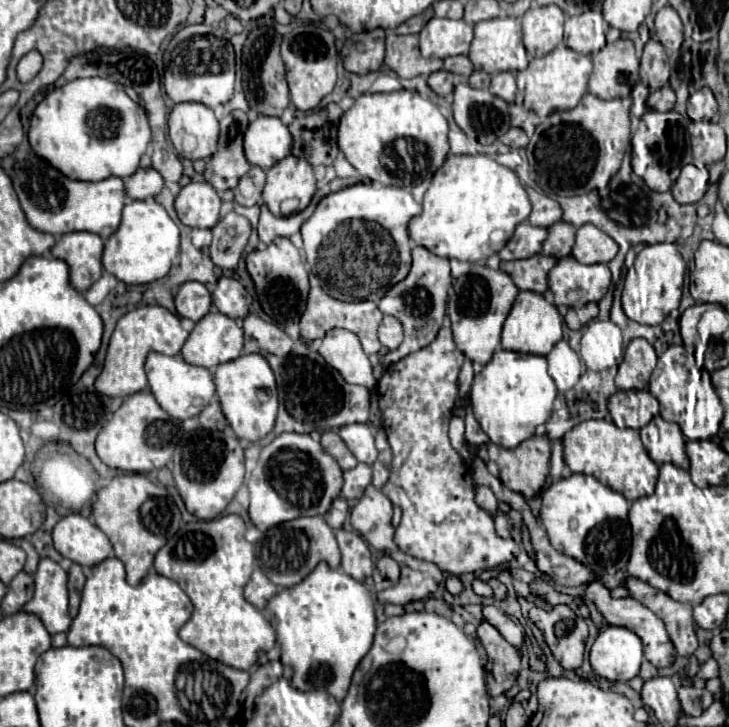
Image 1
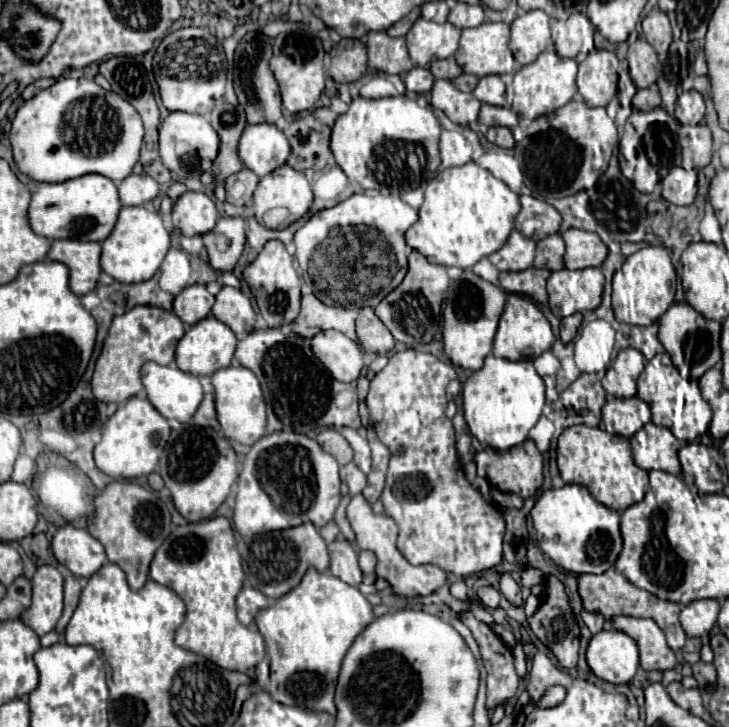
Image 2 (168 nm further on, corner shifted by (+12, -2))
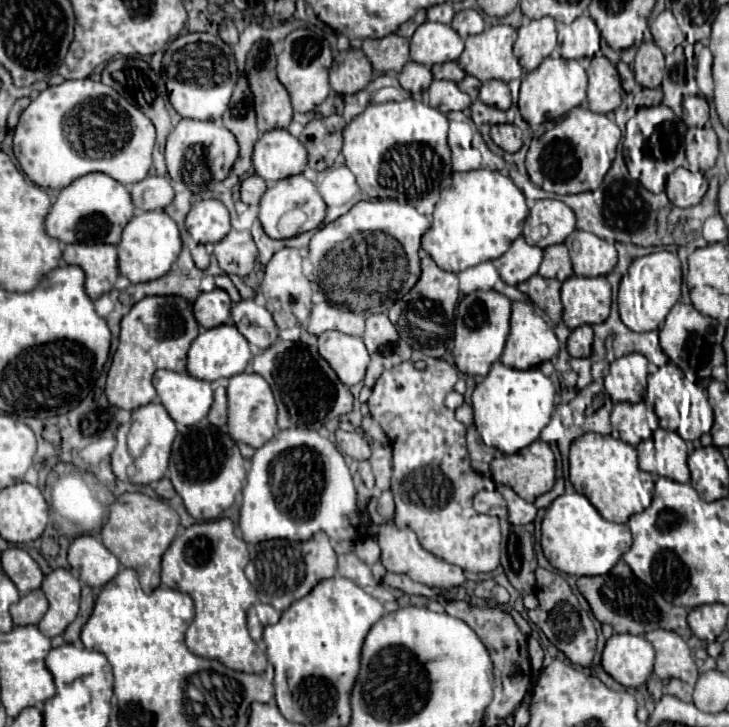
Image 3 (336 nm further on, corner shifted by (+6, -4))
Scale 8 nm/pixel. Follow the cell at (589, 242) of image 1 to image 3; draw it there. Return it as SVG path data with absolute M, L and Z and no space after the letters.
M574 230L566 242L576 276L606 276L618 262L614 244L596 234Z

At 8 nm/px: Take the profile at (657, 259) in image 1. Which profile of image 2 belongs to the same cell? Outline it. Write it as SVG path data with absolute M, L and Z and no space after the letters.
M648 246L626 258L624 266L614 274L612 282L612 308L616 320L634 326L650 326L654 324L674 302L676 294L676 270L666 248Z

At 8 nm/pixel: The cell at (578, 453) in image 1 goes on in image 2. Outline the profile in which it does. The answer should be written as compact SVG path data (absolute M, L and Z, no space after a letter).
M584 424L566 428L558 438L558 470L566 484L588 488L596 502L616 512L624 512L648 492L648 472L634 464L628 438L612 436L602 428L588 428Z

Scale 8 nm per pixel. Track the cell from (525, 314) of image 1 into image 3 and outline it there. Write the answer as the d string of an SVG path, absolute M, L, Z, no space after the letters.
M512 302L512 320L510 320L510 334L502 352L500 362L510 366L510 368L518 368L518 370L528 370L532 366L538 366L546 360L552 360L558 354L558 338L554 334L552 324L548 324L538 310L534 308L534 304L530 302Z

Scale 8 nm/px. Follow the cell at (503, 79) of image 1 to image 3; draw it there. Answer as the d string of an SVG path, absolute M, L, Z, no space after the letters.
M488 80L482 84L480 88L480 96L478 96L484 104L500 108L500 110L508 110L512 106L512 96L510 96L510 88L506 82L502 80Z

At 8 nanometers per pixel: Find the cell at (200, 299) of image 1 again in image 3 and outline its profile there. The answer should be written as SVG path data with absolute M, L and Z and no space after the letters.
M214 288L212 292L202 292L194 300L192 310L194 310L196 322L202 328L214 328L214 326L226 324L226 320L230 318L230 306L232 306L230 296L224 290Z

